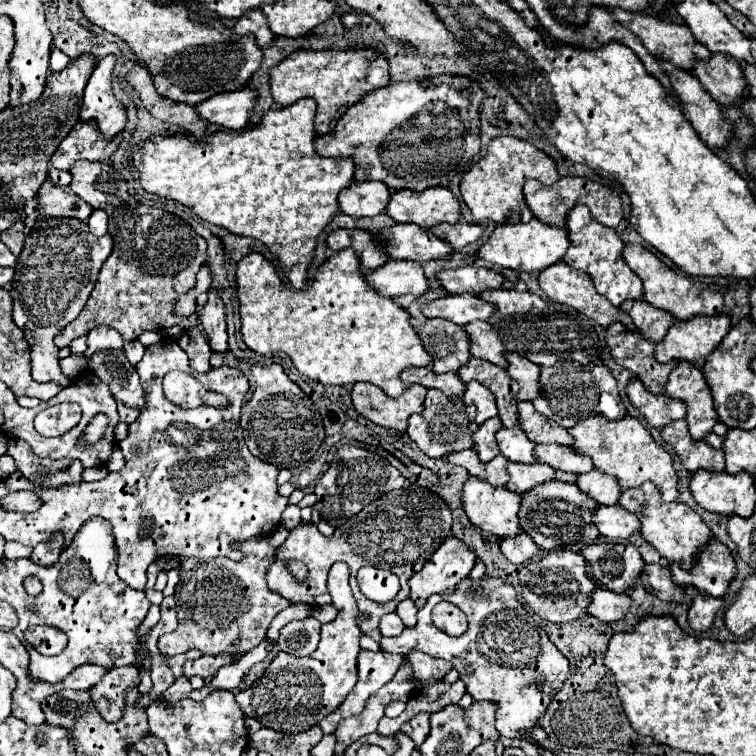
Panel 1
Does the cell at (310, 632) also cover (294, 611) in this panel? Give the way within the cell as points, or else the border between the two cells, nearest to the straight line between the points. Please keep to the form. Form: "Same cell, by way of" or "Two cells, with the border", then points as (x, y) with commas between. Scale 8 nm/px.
Two cells, with the border (277, 643), (280, 630), (284, 626), (286, 626), (286, 624), (289, 624), (290, 622), (296, 620), (303, 620), (304, 618), (309, 618), (312, 615)

